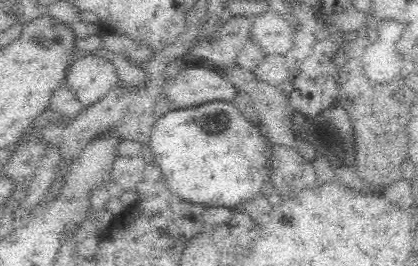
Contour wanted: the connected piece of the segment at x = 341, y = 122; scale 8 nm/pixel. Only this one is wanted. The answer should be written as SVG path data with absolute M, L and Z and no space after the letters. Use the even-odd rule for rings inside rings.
M335 105L321 112L317 117L306 118L294 112L291 123L298 144L308 140L318 153L326 155L337 165L354 164L354 137L351 132L352 121L346 116L342 106Z

